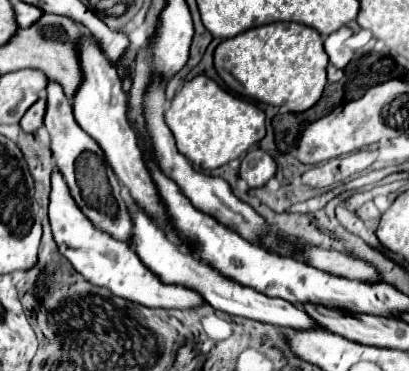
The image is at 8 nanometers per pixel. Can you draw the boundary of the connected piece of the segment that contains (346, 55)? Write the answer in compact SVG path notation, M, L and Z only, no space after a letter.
M341 27L339 31L331 33L331 35L325 39L325 51L327 51L327 55L329 55L329 61L331 61L335 67L339 67L339 69L343 69L343 67L351 61L351 57L353 57L353 51L347 47L347 39L349 39L349 37L351 37L351 29Z

